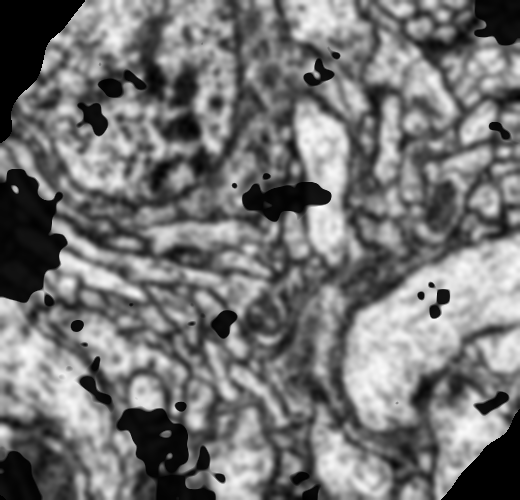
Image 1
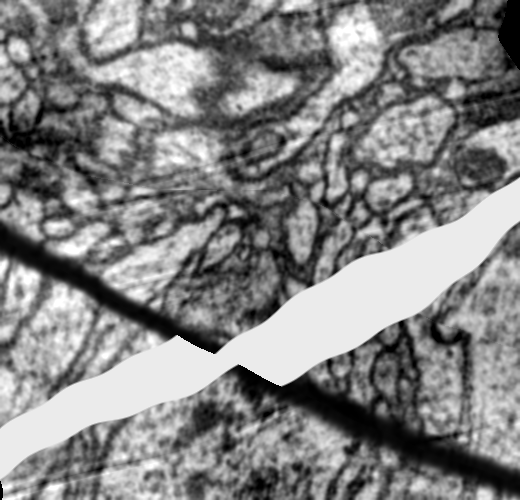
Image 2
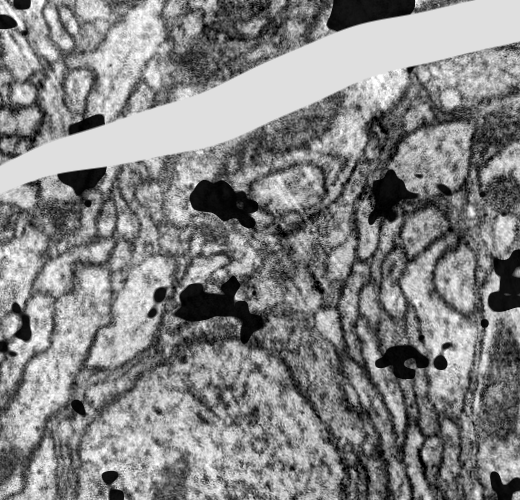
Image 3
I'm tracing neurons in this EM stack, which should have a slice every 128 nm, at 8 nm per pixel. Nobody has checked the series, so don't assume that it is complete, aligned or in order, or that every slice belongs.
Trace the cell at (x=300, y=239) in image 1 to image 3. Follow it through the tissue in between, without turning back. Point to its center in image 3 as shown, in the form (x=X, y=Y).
(x=201, y=268)

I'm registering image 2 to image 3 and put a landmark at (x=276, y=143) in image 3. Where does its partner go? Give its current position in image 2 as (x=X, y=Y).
(x=243, y=110)

